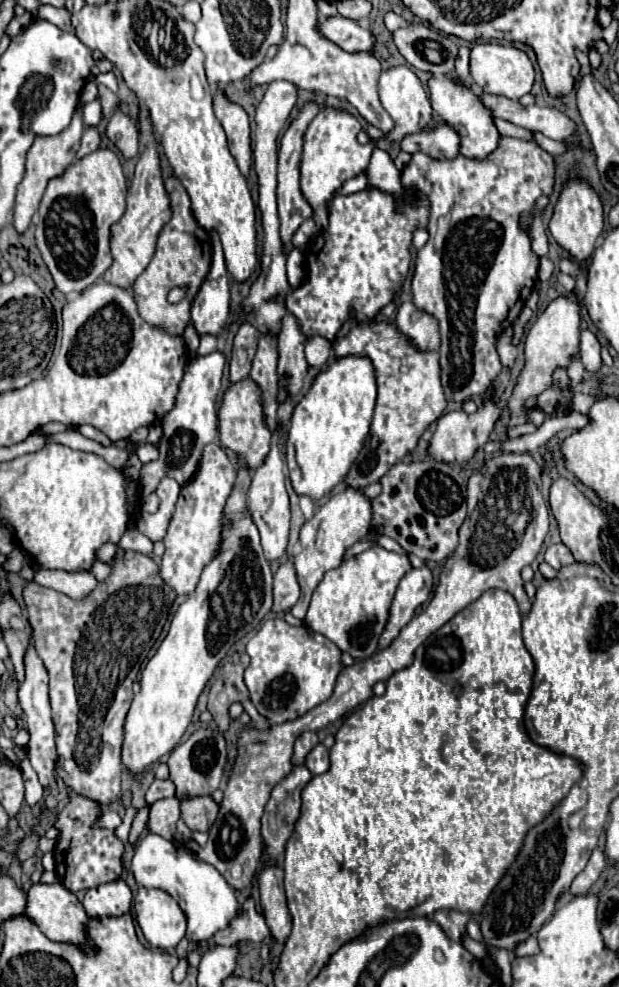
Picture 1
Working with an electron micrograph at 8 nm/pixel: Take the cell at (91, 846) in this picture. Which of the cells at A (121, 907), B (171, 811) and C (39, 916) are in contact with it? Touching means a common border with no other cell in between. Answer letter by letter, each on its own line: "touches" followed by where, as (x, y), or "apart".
A: touches (103, 884)
B: apart
C: touches (65, 887)

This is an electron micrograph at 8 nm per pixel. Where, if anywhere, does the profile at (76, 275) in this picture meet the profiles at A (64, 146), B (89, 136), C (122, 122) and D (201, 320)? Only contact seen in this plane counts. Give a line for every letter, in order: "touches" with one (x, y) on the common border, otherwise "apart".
A: touches (47, 185)
B: touches (89, 154)
C: touches (117, 152)
D: apart

